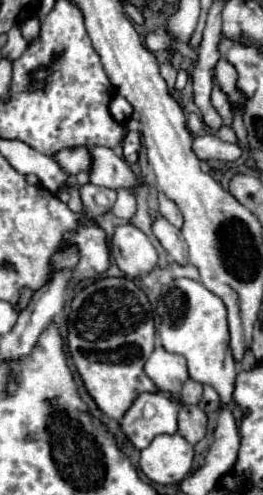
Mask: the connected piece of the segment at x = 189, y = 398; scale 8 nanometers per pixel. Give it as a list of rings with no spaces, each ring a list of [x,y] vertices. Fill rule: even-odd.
[[[189,378],[189,380],[183,384],[179,398],[181,398],[183,404],[197,404],[197,402],[201,400],[201,390],[203,390],[201,384]]]

